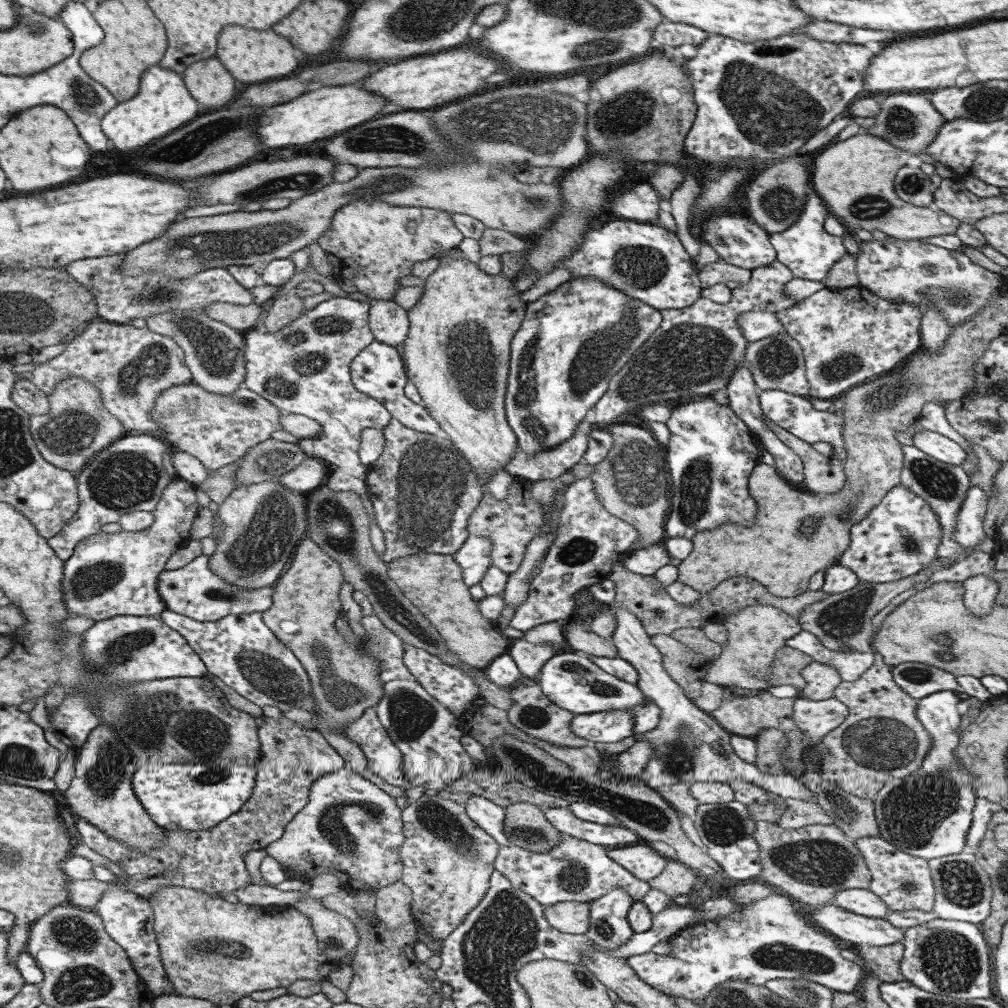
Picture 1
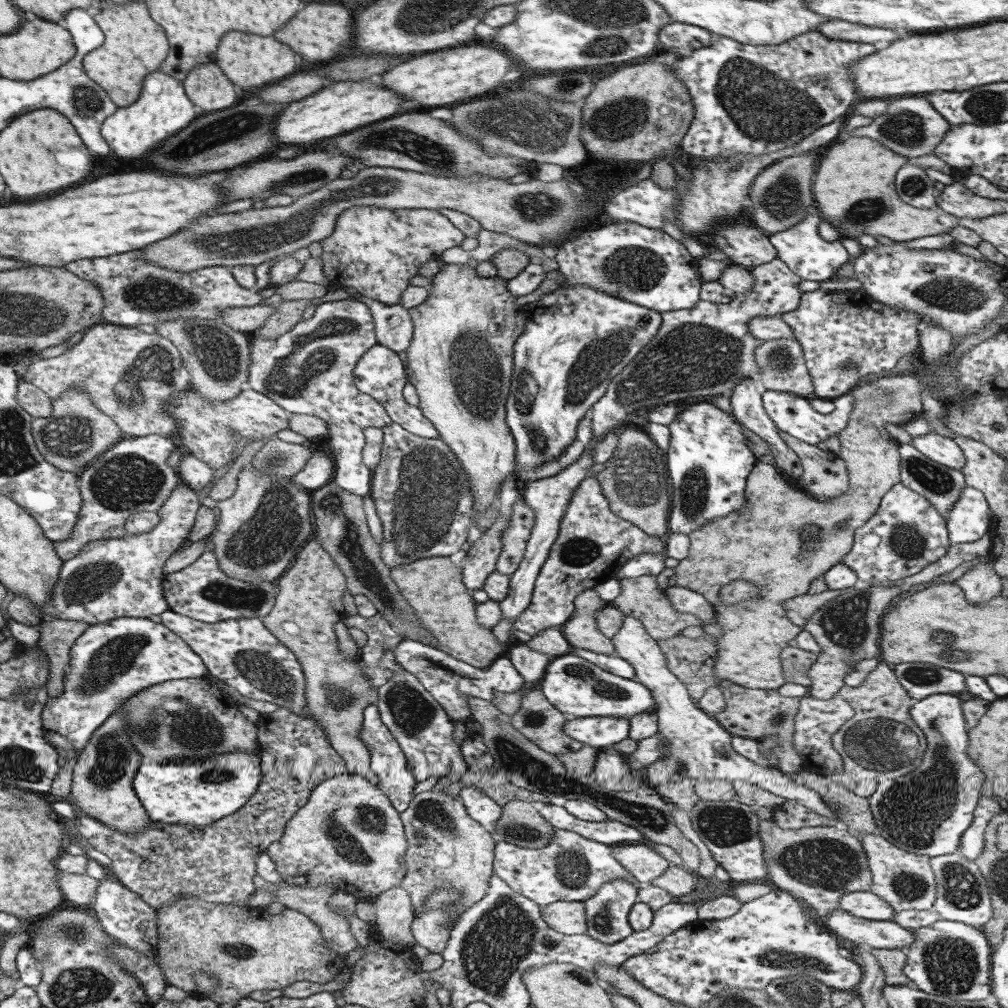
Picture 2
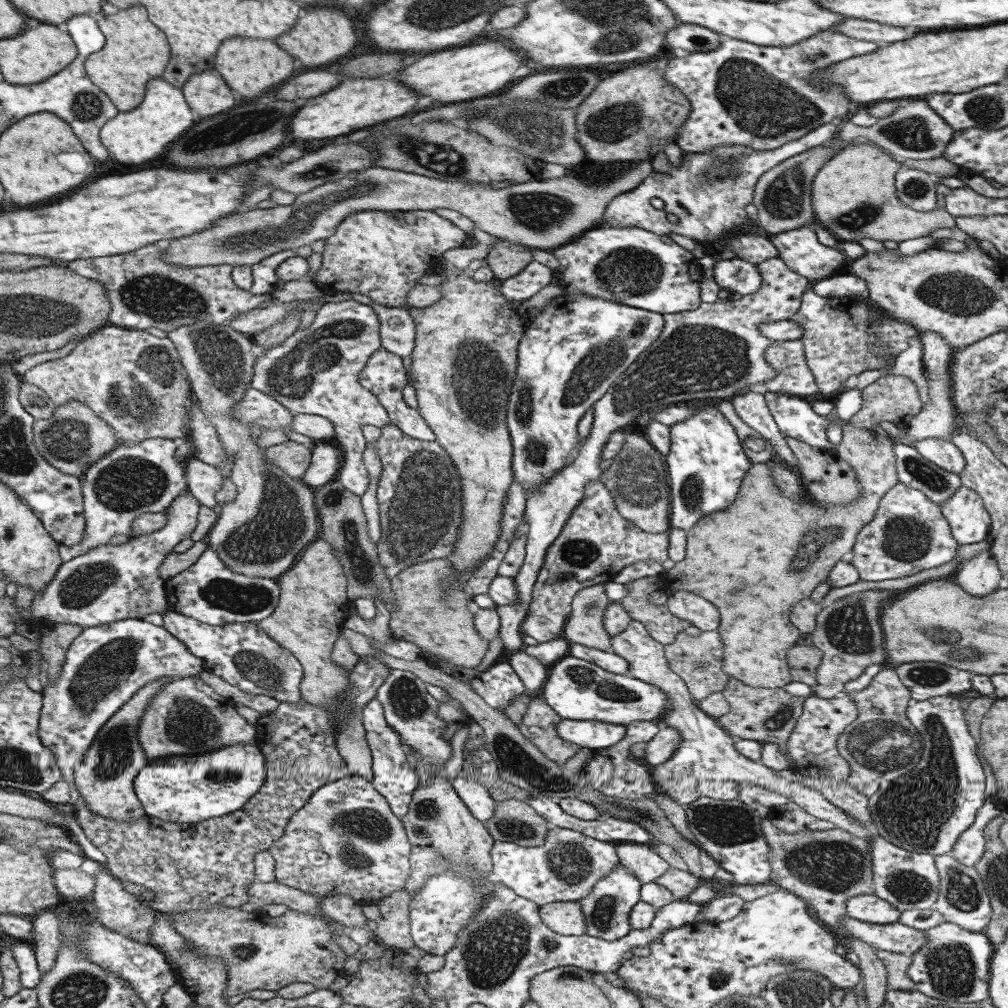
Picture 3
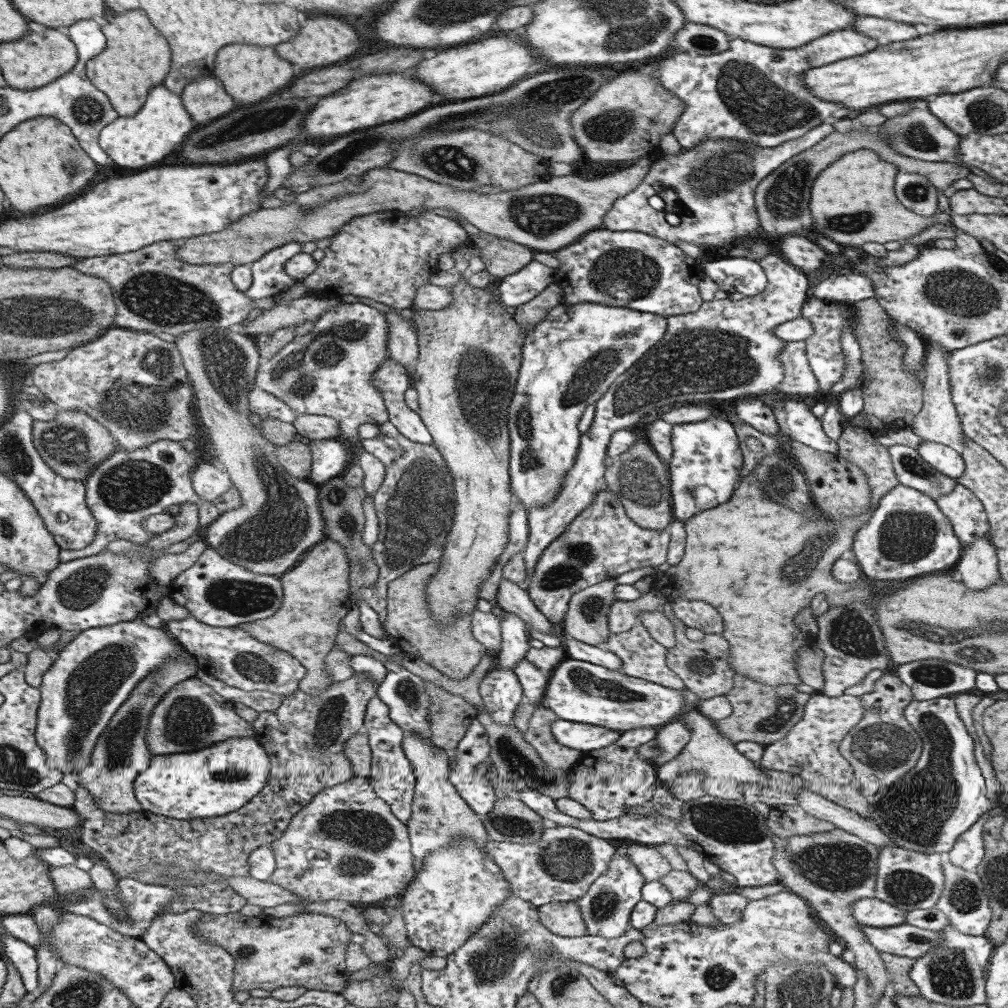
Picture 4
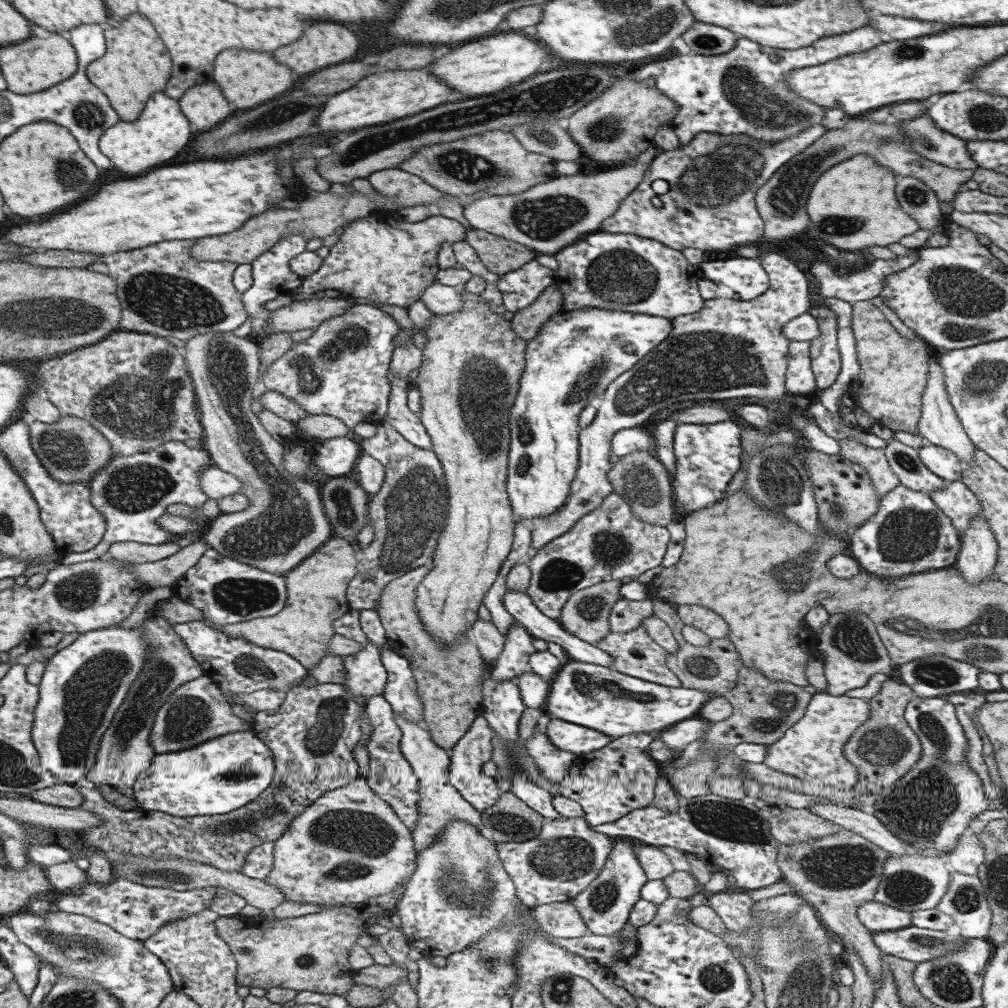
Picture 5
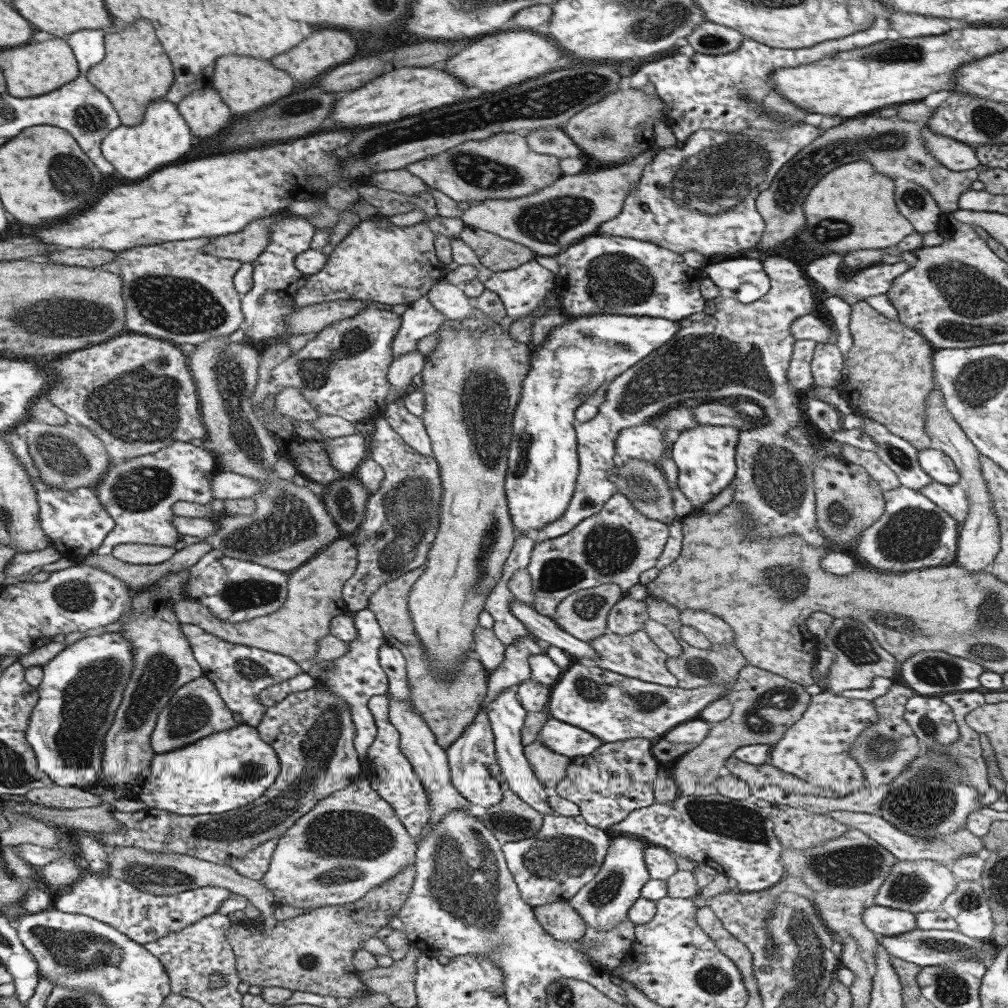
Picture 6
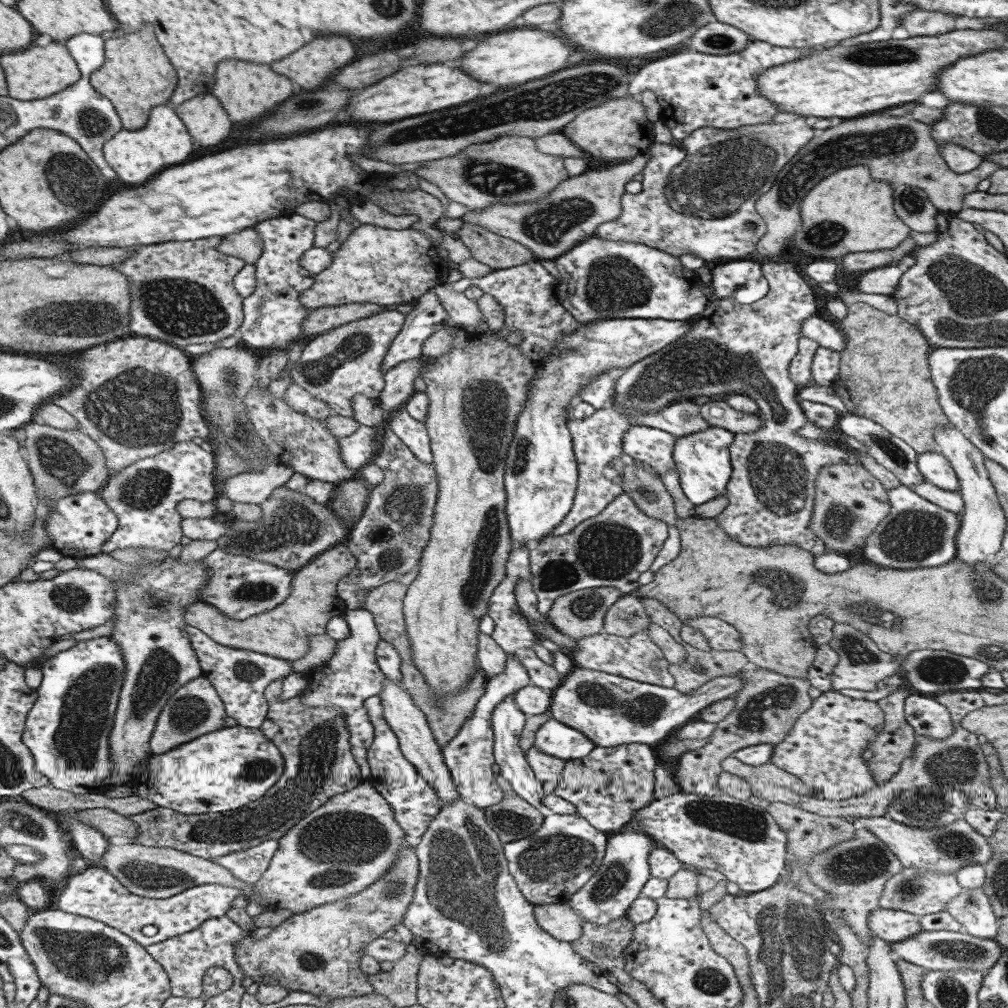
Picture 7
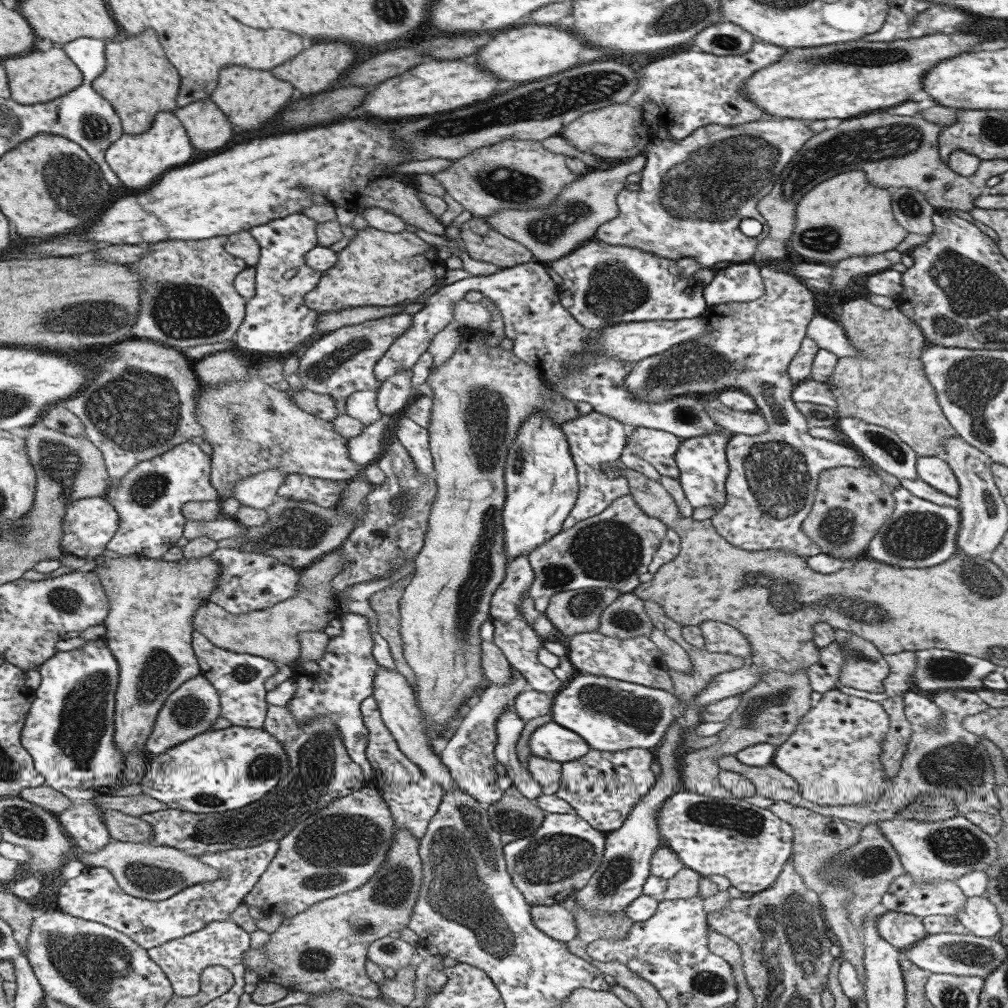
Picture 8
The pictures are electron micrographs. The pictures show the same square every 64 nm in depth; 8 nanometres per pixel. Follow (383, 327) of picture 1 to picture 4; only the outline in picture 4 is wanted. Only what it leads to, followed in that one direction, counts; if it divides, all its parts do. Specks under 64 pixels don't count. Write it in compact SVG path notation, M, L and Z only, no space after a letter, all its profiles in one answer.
M396 311L386 312L389 356L402 366L414 366L419 355L417 334L408 320Z

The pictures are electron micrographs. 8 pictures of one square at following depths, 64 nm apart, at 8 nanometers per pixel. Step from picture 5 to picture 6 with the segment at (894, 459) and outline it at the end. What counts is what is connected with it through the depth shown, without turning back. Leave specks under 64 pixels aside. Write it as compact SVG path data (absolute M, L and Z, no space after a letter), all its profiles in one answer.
M855 412L841 416L840 424L844 430L860 429L869 435L878 446L874 454L895 473L902 486L919 491L933 482L933 478L920 468L916 448L891 434L882 424Z

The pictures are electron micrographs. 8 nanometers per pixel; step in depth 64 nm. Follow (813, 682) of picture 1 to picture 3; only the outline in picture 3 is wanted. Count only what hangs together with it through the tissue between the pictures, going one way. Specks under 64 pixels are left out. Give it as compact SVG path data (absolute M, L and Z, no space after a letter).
M884 589L862 591L841 597L820 610L815 619L816 627L810 633L814 646L823 652L818 666L817 685L811 687L812 694L826 699L840 696L844 694L845 684L861 676L868 666L886 665L884 633L879 618L884 605L897 593Z

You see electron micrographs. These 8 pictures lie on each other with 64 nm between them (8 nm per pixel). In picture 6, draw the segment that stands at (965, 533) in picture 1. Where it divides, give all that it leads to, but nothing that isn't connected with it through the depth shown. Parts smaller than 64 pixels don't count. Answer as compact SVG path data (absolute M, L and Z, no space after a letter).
M934 481L919 491L942 510L948 512L956 520L956 523L962 526L962 523L964 523L965 518L968 516L971 505L964 484L956 483L952 486L946 486Z

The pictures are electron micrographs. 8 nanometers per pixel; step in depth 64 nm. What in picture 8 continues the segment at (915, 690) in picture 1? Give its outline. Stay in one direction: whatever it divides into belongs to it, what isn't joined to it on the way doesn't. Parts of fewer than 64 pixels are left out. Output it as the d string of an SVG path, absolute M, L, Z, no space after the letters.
M928 649L915 651L916 653L916 672L912 676L913 683L920 690L976 690L982 689L984 678L988 674L998 670L997 664L984 658L976 658L969 654L958 654L944 649Z

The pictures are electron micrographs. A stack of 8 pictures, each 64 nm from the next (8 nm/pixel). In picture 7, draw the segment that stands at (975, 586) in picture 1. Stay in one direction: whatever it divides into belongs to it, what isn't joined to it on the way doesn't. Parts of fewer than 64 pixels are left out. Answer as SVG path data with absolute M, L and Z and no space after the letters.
M952 424L936 432L935 450L950 462L950 466L959 478L958 489L965 500L956 540L957 557L970 567L987 564L1001 549L1006 530L1006 515L1000 506L991 478L988 477L988 470L984 467L986 458L981 450L960 434L960 430L956 430Z

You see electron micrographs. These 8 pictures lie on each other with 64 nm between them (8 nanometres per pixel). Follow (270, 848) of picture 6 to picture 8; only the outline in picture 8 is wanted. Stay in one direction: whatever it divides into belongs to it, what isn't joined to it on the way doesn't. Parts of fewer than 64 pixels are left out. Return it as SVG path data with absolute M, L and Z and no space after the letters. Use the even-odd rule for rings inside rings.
M269 840L253 847L218 850L195 856L216 868L220 872L218 879L190 886L160 902L134 898L120 889L108 869L87 867L77 878L66 880L66 884L60 888L57 908L72 917L99 922L119 930L148 951L166 942L196 933L210 922L230 919L232 912L243 904L243 899L268 869L278 847L279 841ZM145 928L152 928L152 932L146 934Z

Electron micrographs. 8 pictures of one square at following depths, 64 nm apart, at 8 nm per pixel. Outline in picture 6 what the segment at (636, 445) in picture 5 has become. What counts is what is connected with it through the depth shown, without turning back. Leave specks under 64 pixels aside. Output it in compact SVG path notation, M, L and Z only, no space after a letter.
M643 424L626 428L616 438L616 453L627 458L638 458L654 466L662 466L662 458L672 454L672 444L664 441L664 432Z

